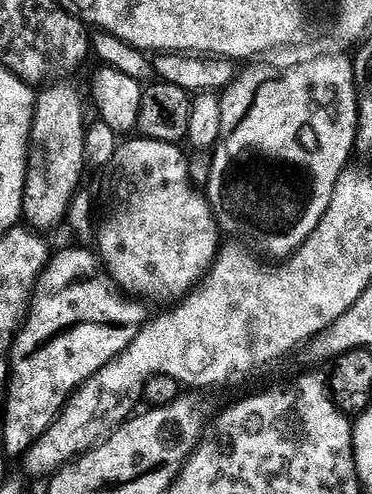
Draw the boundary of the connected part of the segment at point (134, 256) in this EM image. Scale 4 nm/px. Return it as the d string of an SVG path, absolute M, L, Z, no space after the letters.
M134 138L125 139L125 144L123 141L117 147L112 160L106 165L104 221L100 224L100 233L95 233L95 247L109 277L125 293L136 298L145 296L148 300L179 302L209 275L221 247L222 232L217 227L207 195L192 183L189 157L184 154L183 147L161 140L130 139Z

